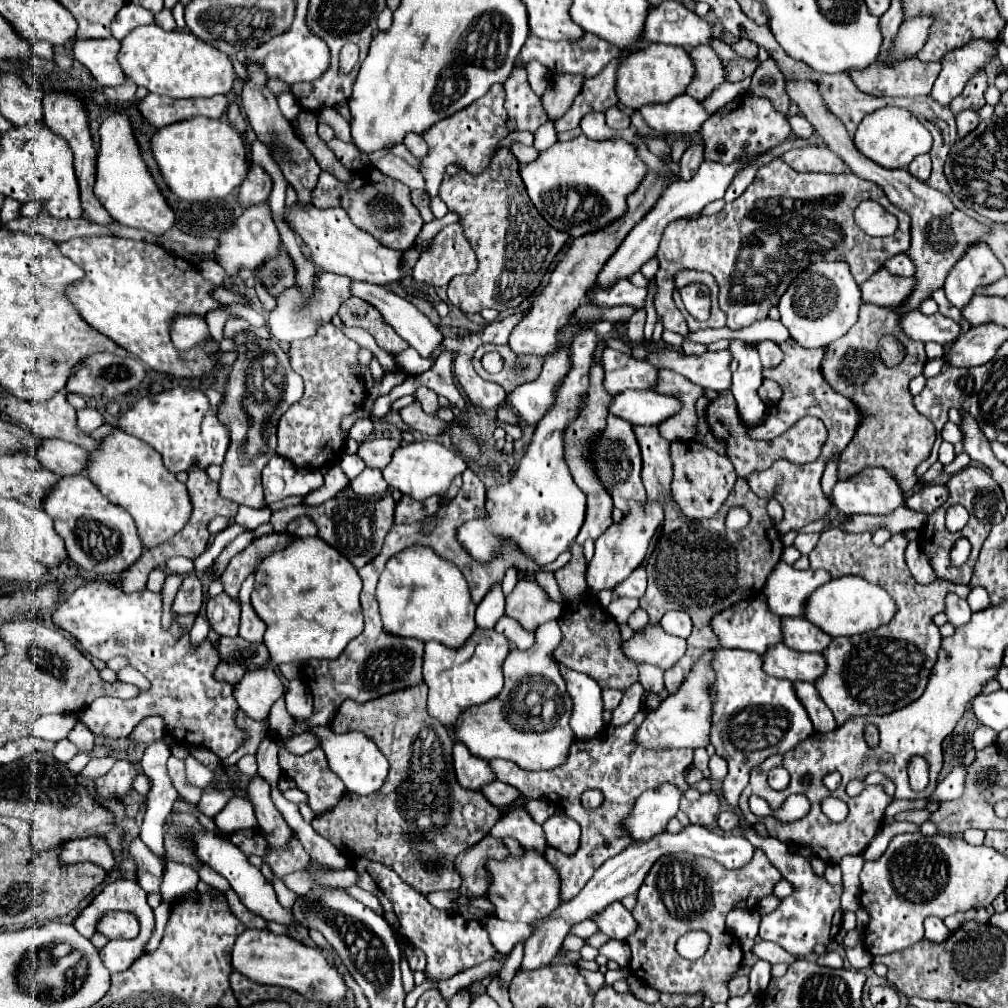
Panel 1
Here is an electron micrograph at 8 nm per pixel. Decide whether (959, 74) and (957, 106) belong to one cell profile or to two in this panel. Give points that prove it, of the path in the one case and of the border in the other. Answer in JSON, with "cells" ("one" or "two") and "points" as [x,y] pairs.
{"cells":"two","points":[[949,108],[949,104],[958,95],[962,94],[971,76],[974,76],[975,72],[984,70]]}

